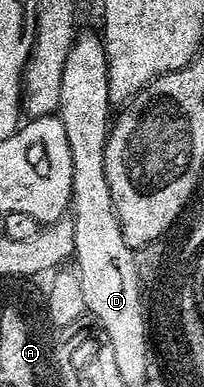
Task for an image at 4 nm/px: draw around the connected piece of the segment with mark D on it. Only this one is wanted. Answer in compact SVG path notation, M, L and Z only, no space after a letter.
M79 32L75 36L68 51L68 63L64 63L57 116L62 118L72 151L73 260L78 261L76 272L83 287L84 303L89 316L94 316L102 324L101 332L110 340L112 347L116 347L116 351L118 343L143 345L148 338L138 330L145 310L136 253L122 234L104 171L104 151L112 124L112 106L108 95L106 52L97 32Z

